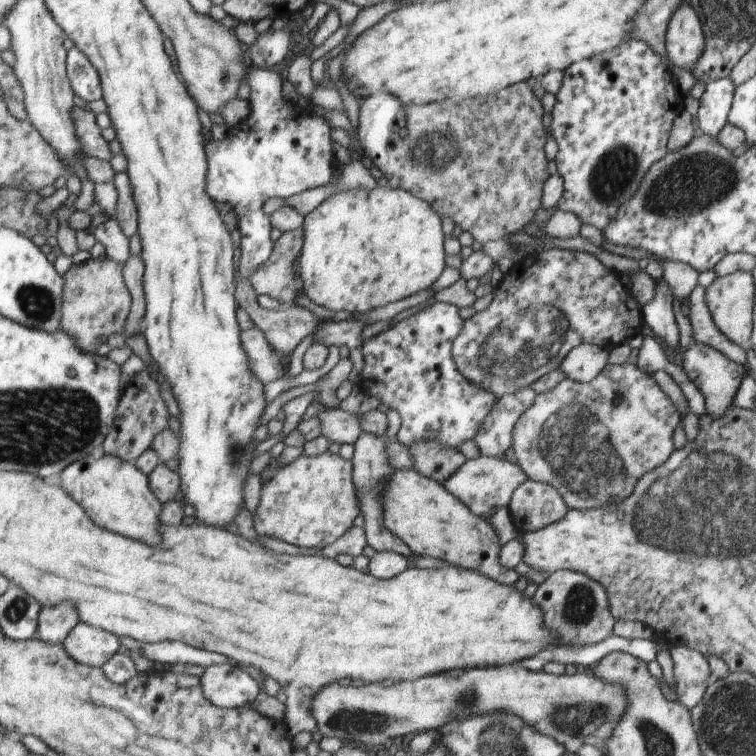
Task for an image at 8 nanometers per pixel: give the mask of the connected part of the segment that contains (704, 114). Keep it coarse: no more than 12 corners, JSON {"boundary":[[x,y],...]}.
{"boundary":[[728,76],[708,82],[695,126],[716,138],[726,125],[734,88]]}

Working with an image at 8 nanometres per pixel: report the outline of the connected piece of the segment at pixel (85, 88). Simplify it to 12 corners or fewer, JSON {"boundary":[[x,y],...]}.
{"boundary":[[75,46],[68,51],[73,90],[86,102],[104,98],[97,68]]}

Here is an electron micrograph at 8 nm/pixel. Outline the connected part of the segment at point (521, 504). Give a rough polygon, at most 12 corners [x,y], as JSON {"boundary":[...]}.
{"boundary":[[529,478],[506,507],[518,534],[568,511],[550,483]]}

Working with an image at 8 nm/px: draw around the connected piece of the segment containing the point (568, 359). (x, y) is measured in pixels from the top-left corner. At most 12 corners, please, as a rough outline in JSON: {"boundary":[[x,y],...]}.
{"boundary":[[581,343],[559,370],[577,382],[592,381],[607,364],[608,351]]}

